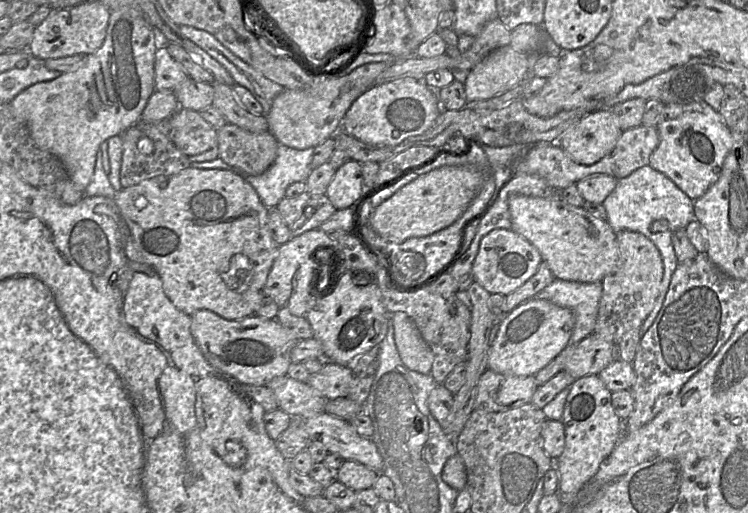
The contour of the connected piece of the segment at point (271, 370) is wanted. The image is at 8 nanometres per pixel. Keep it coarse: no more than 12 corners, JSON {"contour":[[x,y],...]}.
{"contour":[[191,315],[205,359],[239,384],[286,375],[298,340],[276,319]]}

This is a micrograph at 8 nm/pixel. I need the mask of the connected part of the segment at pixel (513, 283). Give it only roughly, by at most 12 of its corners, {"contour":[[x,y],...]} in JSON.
{"contour":[[512,229],[480,241],[473,279],[507,296],[538,270],[542,256]]}

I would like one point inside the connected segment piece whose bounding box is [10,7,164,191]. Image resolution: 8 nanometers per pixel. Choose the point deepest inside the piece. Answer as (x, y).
(70, 117)

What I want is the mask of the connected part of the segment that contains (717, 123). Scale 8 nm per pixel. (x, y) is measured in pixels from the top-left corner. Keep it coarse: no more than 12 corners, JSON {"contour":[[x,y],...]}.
{"contour":[[704,100],[665,104],[649,166],[697,200],[730,129]]}

